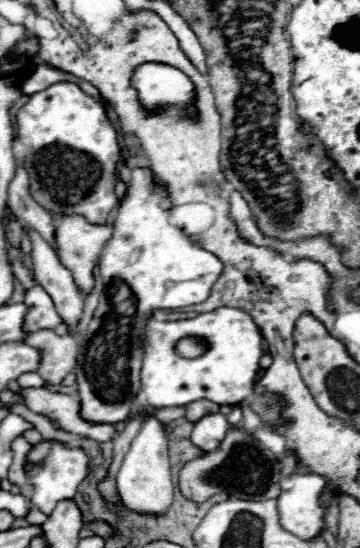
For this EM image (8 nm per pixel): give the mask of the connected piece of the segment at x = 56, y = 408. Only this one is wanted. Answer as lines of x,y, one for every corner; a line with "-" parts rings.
22,388
16,392
24,396
24,404
50,420
58,420
60,428
98,442
112,440
118,432
110,424
92,424
80,418
80,402
68,394
52,394
48,388

